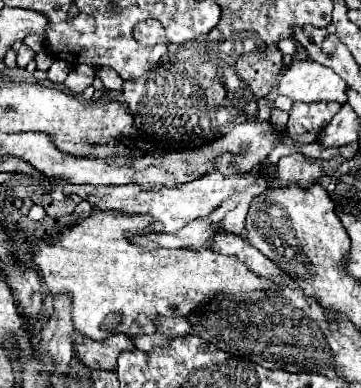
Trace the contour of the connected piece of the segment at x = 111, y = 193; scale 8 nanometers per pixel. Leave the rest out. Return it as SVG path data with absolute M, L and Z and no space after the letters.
M214 171L208 173L196 181L184 183L184 185L176 185L176 187L160 187L156 191L142 191L136 185L72 185L66 183L64 185L64 195L78 195L84 201L88 201L94 209L100 211L120 211L124 215L150 215L152 217L152 225L148 225L148 229L144 233L176 233L180 231L184 225L188 225L194 219L206 217L208 213L212 213L222 201L230 199L236 191L246 189L248 185L252 185L256 181L254 173L246 173L246 175L230 175L224 177L222 173Z

